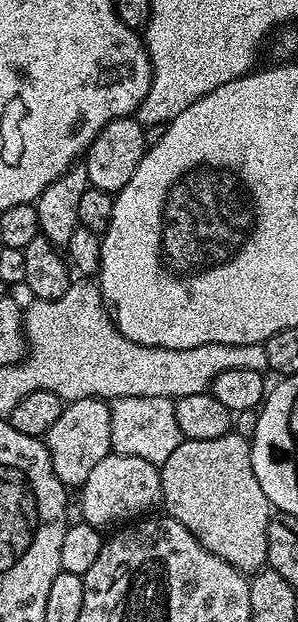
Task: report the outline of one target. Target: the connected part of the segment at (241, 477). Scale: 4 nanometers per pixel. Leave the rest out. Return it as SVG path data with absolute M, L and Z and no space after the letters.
M232 431L219 439L183 439L159 469L164 512L183 523L183 527L187 527L187 531L191 531L191 535L195 535L195 539L207 551L211 551L219 559L223 559L231 567L240 569L246 575L266 568L269 559L267 527L271 516L267 495L263 487L259 487L259 479L255 479L255 471L251 467L249 447L250 442L246 438Z

